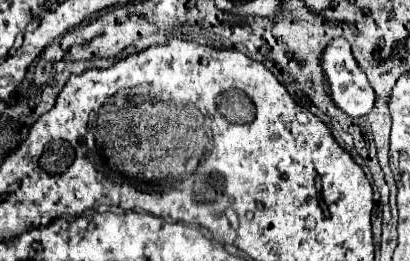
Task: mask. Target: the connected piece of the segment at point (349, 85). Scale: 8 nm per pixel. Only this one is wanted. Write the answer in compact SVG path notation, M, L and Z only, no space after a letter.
M344 38L328 42L320 54L320 66L330 78L332 100L352 118L368 114L374 106L374 90L370 88L366 74L359 68L350 44Z

